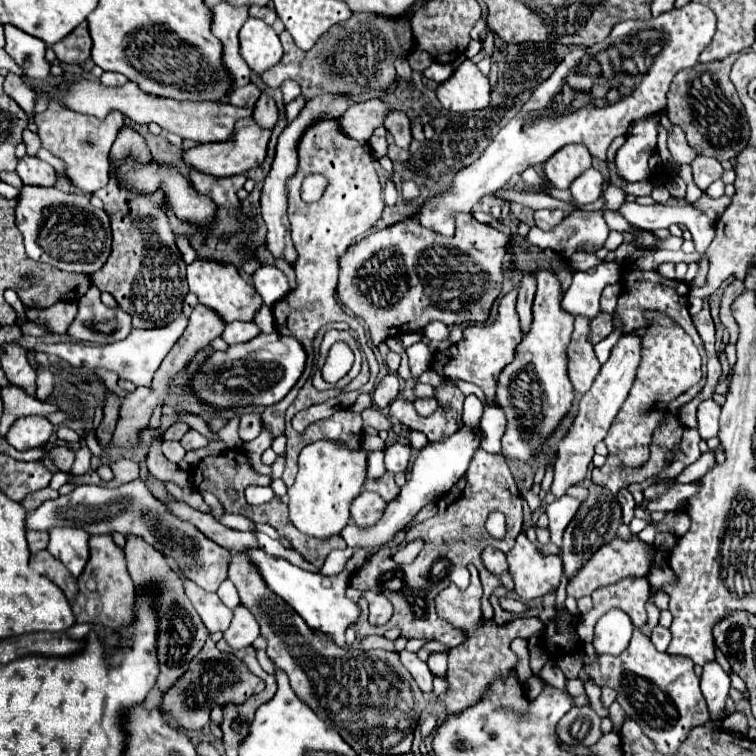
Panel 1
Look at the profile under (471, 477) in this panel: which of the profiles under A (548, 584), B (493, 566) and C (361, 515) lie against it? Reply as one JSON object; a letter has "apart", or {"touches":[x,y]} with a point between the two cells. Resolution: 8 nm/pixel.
{"A":{"touches":[515,542]},"B":{"touches":[485,567]},"C":"apart"}

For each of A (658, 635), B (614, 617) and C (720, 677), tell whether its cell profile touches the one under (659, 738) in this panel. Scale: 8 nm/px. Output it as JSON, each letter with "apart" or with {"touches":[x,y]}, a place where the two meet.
{"A":{"touches":[655,646]},"B":{"touches":[628,644]},"C":{"touches":[704,698]}}

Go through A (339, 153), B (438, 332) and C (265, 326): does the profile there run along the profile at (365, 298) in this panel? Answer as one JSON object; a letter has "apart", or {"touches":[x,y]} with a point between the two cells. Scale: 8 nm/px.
{"A":{"touches":[338,299]},"B":{"touches":[437,320]},"C":"apart"}

